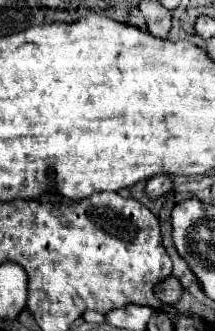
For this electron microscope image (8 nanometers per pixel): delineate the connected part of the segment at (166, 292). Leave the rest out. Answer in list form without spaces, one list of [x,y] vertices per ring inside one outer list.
[[[167,277],[167,279],[163,279],[159,285],[155,285],[153,287],[155,289],[155,297],[159,299],[159,301],[163,301],[163,303],[177,303],[179,301],[179,297],[183,295],[183,287],[181,287],[181,283],[179,283],[179,279],[177,277]]]

